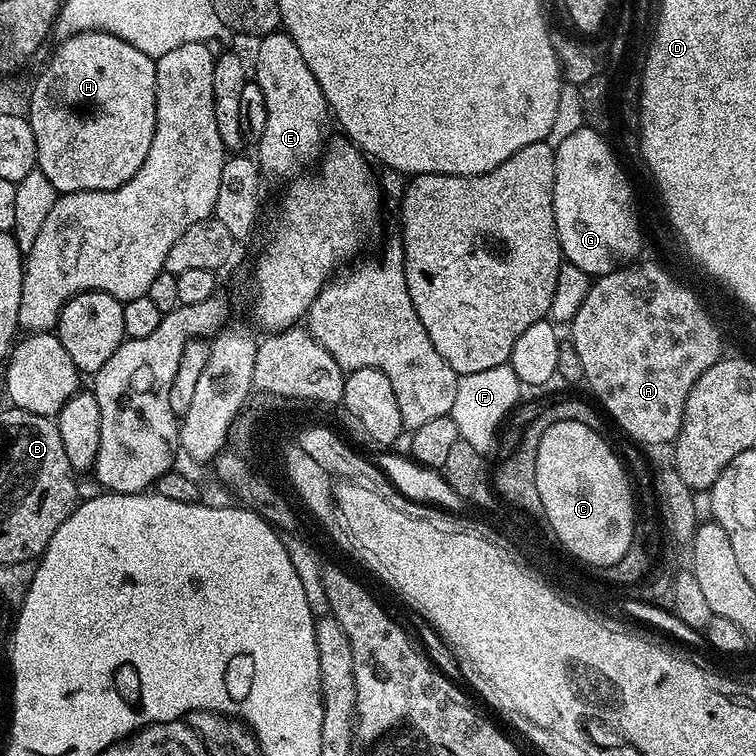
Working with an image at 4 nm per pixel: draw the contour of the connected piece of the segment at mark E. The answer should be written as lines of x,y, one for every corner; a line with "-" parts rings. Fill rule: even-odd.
277,30
259,37
257,44
254,83
262,90
262,98
266,98
266,130
262,130
257,147
260,149
254,156
265,177
296,178
319,161
326,147
324,123
330,120
330,109
318,78
310,74
310,66
306,66
298,46
294,46
294,38

